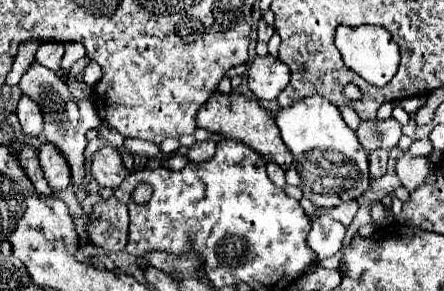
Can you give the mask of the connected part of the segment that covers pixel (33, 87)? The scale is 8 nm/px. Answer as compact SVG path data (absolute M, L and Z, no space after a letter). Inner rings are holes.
M33 62L29 66L29 70L23 74L21 82L19 82L23 94L29 94L31 100L35 100L43 112L43 120L45 120L45 130L43 130L43 138L47 142L51 142L53 146L59 148L59 152L65 156L69 168L71 168L71 178L75 186L85 184L85 146L87 146L87 130L89 128L97 128L101 124L101 118L97 116L97 110L93 108L93 102L83 102L83 100L73 100L67 84L55 76L53 70Z

